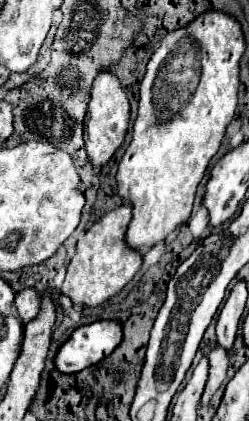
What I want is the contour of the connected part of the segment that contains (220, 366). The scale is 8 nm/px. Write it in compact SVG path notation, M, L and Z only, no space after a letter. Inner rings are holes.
M219 344L209 352L207 358L209 358L209 380L205 384L205 390L203 390L203 396L201 396L201 404L209 404L211 396L217 392L217 388L225 380L227 364L229 364L225 348L219 346Z

